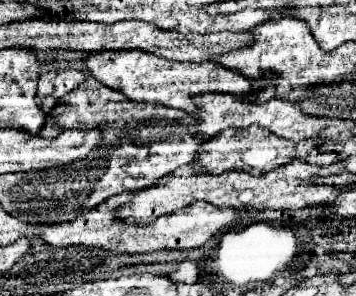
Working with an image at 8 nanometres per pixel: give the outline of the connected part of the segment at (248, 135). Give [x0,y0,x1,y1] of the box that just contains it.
[196,124,340,176]

